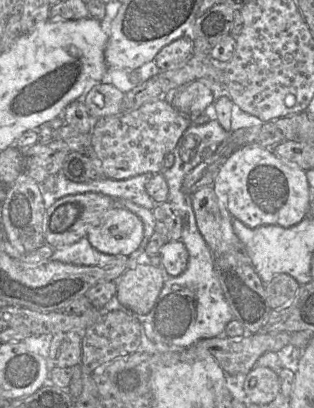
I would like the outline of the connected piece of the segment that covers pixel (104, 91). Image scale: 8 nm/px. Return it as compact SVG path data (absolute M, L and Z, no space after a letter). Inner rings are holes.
M102 80L92 86L85 97L85 105L89 115L98 120L122 112L125 94L114 85Z

